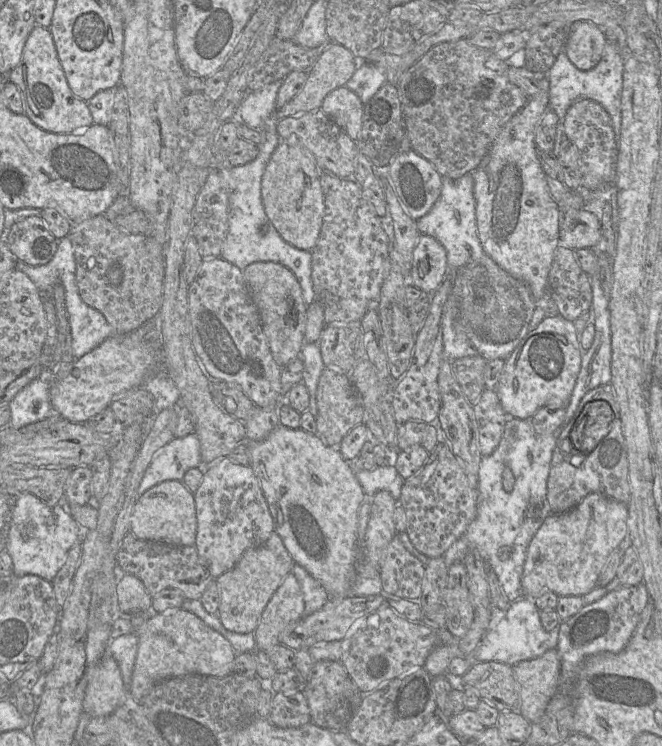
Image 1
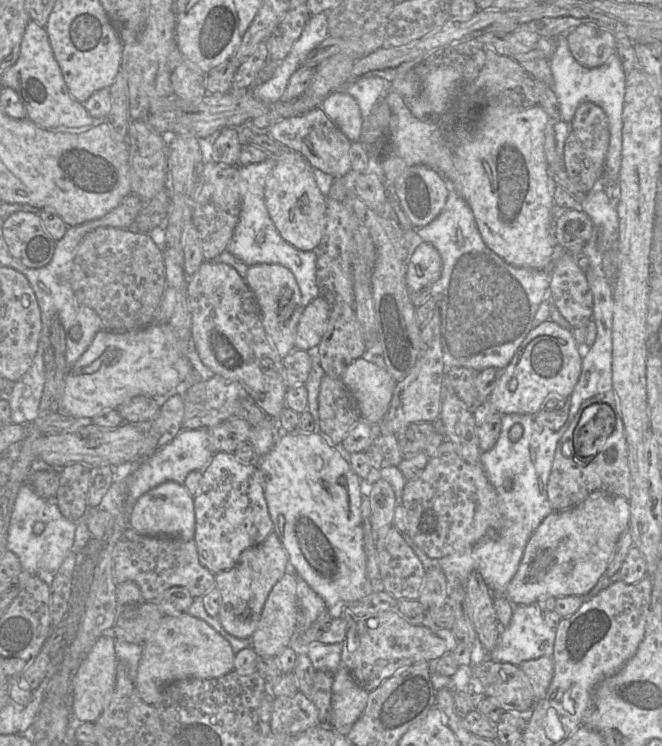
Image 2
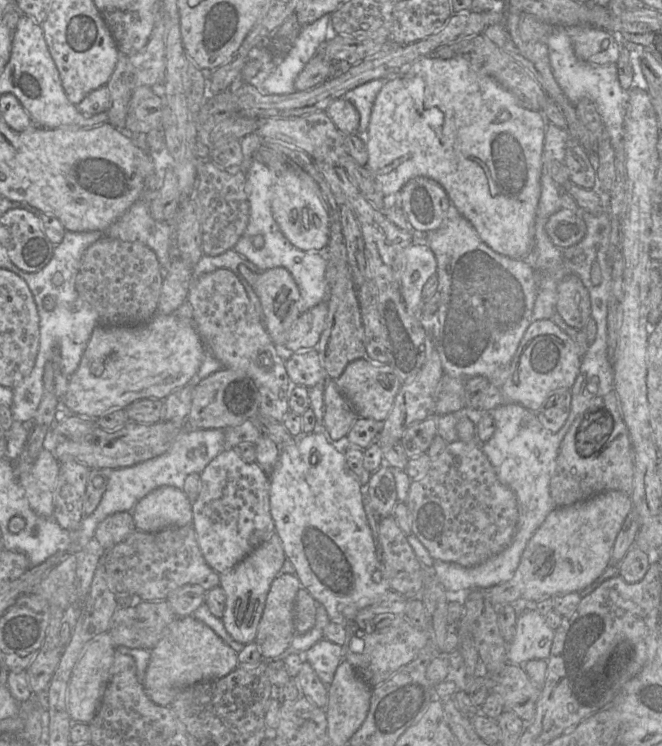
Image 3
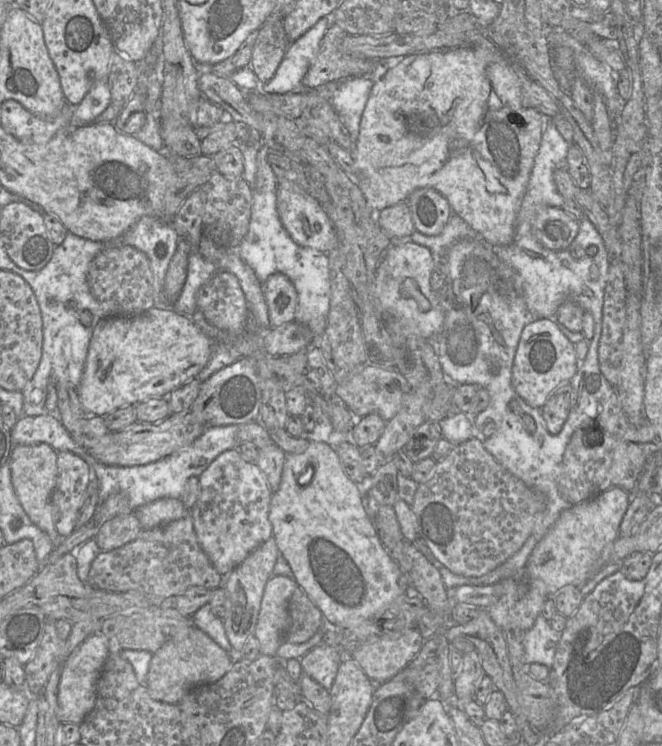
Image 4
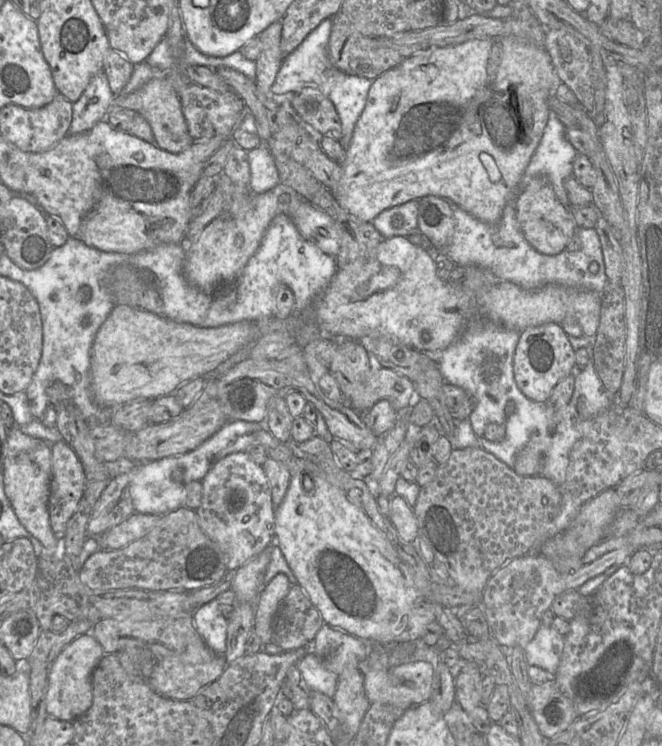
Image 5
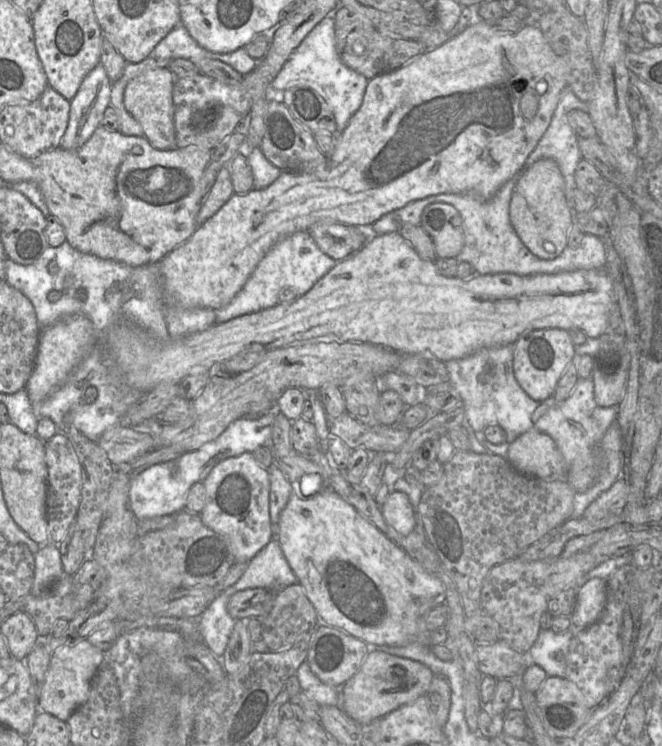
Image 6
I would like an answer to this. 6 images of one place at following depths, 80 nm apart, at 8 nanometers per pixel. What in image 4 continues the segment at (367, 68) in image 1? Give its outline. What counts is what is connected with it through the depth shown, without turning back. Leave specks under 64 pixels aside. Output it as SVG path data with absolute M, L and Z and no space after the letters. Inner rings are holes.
M351 77L340 81L331 98L331 104L347 128L355 146L360 121L374 81L369 77Z

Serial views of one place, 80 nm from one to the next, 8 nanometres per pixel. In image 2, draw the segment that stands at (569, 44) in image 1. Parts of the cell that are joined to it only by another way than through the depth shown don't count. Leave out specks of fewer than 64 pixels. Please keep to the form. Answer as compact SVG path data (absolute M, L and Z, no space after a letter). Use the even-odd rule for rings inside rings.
M581 24L568 31L566 38L574 59L586 68L599 67L616 54L615 36L595 25Z

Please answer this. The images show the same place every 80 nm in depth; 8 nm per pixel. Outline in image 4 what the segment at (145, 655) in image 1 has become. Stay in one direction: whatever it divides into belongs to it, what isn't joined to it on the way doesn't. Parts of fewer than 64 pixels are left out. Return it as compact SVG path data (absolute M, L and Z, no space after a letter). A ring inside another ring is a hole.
M192 624L179 629L171 639L152 654L146 688L152 699L178 704L193 688L220 680L230 670L233 662L224 649Z

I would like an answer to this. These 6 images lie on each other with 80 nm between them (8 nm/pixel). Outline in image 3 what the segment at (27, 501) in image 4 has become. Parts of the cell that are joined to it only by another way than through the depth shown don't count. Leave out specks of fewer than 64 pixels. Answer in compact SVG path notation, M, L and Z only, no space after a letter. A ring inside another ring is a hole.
M43 448L29 470L17 479L25 490L30 507L38 515L53 516L53 494L59 465L55 455Z

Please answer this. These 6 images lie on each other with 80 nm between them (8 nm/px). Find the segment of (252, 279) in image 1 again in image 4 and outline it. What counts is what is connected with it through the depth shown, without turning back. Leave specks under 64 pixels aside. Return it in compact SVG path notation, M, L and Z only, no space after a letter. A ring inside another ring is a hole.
M274 273L262 284L268 308L270 327L276 328L295 320L298 295L291 280L282 273Z

